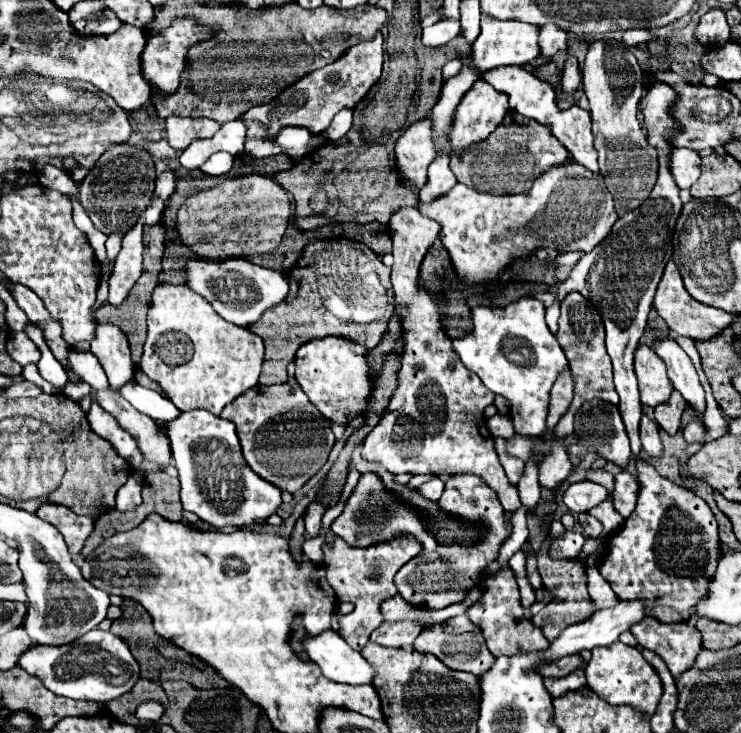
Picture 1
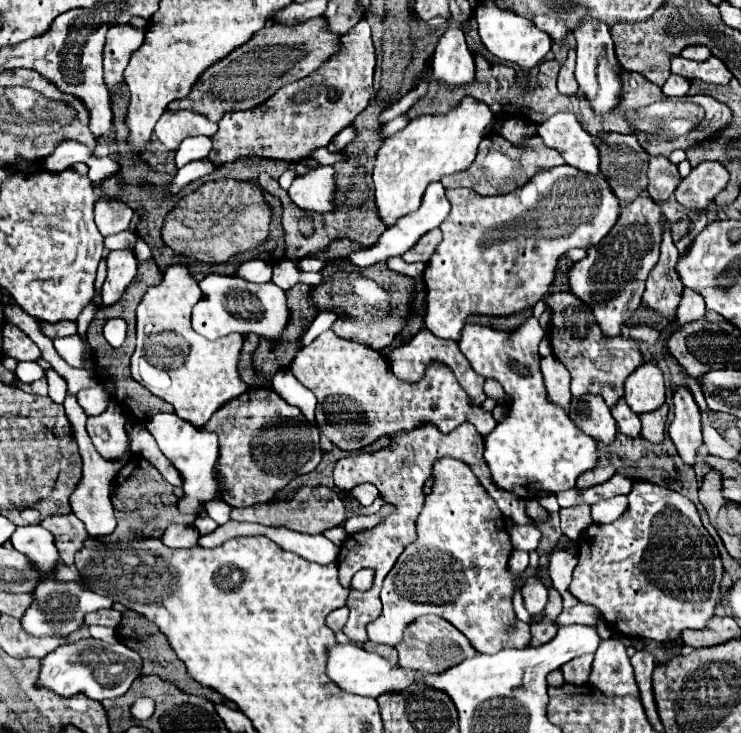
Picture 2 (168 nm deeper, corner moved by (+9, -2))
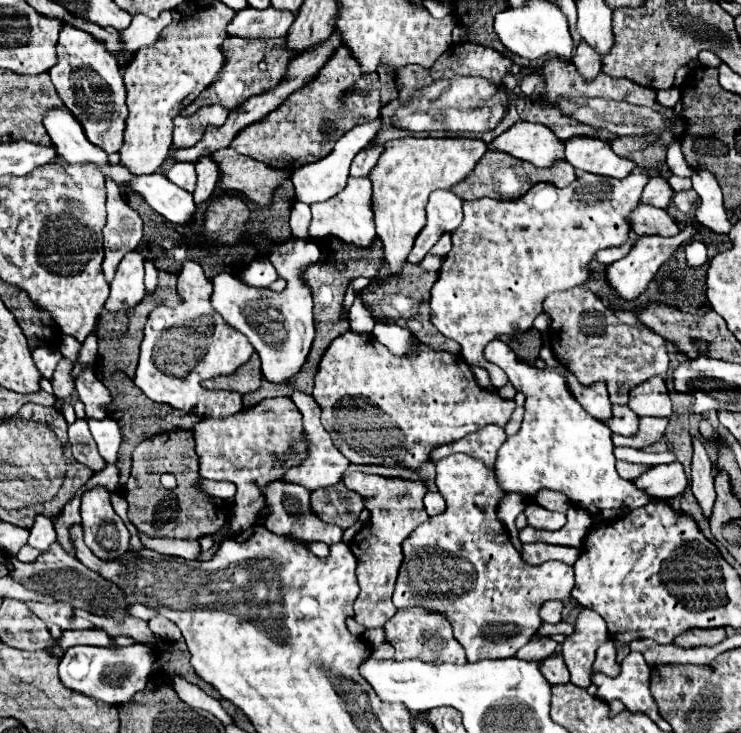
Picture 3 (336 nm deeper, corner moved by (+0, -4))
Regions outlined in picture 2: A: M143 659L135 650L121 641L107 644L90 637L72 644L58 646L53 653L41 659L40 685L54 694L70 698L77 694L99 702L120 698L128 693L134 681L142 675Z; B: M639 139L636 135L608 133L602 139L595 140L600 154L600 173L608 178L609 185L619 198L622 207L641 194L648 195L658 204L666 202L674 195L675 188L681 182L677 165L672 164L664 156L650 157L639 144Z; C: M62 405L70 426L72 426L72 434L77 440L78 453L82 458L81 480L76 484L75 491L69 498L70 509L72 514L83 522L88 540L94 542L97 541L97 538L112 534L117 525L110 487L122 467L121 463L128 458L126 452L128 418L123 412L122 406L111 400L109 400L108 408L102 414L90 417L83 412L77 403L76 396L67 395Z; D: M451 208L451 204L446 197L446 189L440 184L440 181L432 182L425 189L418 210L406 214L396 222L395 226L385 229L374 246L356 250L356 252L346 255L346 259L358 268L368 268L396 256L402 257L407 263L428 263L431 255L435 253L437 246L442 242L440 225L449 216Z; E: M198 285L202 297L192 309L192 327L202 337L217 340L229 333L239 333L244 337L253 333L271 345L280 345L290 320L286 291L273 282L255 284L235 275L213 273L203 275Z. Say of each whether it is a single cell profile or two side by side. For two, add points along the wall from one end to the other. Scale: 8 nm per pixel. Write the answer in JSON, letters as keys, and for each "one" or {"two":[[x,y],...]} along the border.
{"A":"one","B":{"two":[[650,157],[645,167],[647,181],[643,193]]},"C":{"two":[[88,417],[85,421],[85,428],[94,447],[103,456],[120,464]]},"D":{"two":[[439,227],[430,229],[402,256]]},"E":"one"}

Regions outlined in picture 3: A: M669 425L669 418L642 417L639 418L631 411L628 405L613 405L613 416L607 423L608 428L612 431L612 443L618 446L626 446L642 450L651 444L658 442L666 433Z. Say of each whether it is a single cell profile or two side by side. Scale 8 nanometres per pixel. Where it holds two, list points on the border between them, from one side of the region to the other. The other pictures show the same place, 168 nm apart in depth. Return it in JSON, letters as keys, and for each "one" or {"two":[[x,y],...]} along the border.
{"A":{"two":[[640,418],[638,420],[638,429],[631,435],[613,434]]}}

